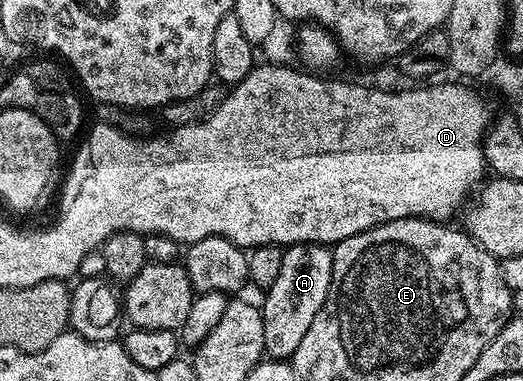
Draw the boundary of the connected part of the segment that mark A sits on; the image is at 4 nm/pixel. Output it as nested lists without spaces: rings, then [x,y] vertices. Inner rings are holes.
[[[294,243],[286,246],[283,250],[283,266],[275,285],[271,285],[264,292],[265,303],[260,304],[261,316],[263,317],[263,345],[265,355],[271,359],[282,361],[292,360],[295,349],[306,335],[311,321],[315,321],[315,313],[327,301],[327,289],[331,285],[331,265],[333,264],[333,252],[324,243]]]

